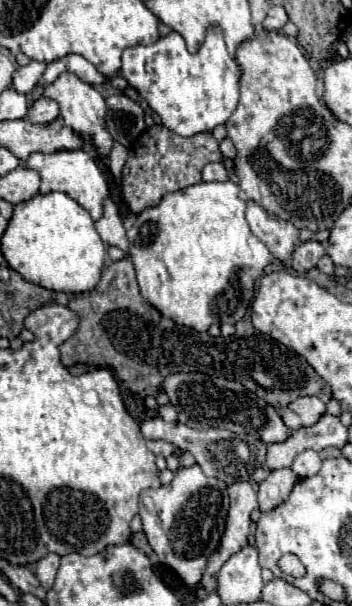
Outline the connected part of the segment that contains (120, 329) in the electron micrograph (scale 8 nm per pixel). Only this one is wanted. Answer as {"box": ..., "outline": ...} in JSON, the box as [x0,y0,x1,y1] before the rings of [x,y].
{"box":[63,259,331,409],"outline":[[[129,259],[111,263],[93,291],[69,297],[67,305],[79,313],[81,325],[77,335],[63,343],[63,365],[71,367],[75,363],[89,363],[95,367],[109,367],[129,391],[141,397],[161,393],[165,377],[173,373],[201,371],[243,383],[275,409],[287,407],[301,395],[315,395],[325,403],[331,399],[329,383],[323,381],[303,357],[259,333],[249,317],[243,317],[237,323],[237,333],[229,339],[213,339],[207,333],[179,327],[171,319],[165,319],[141,297]]]}

